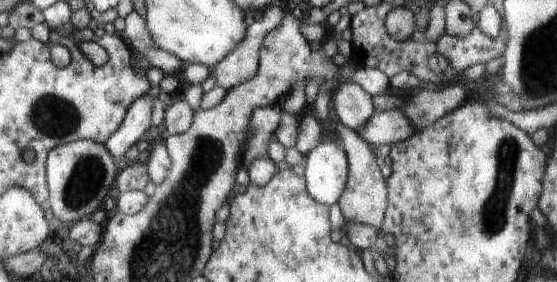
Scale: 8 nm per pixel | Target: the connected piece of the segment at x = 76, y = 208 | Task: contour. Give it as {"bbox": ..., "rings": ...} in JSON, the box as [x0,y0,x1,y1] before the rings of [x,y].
{"bbox":[48,139,121,222],"rings":[[[83,139],[59,145],[48,158],[48,181],[52,190],[52,212],[65,222],[79,222],[91,218],[93,212],[102,208],[113,184],[118,179],[121,167],[106,144]]]}

